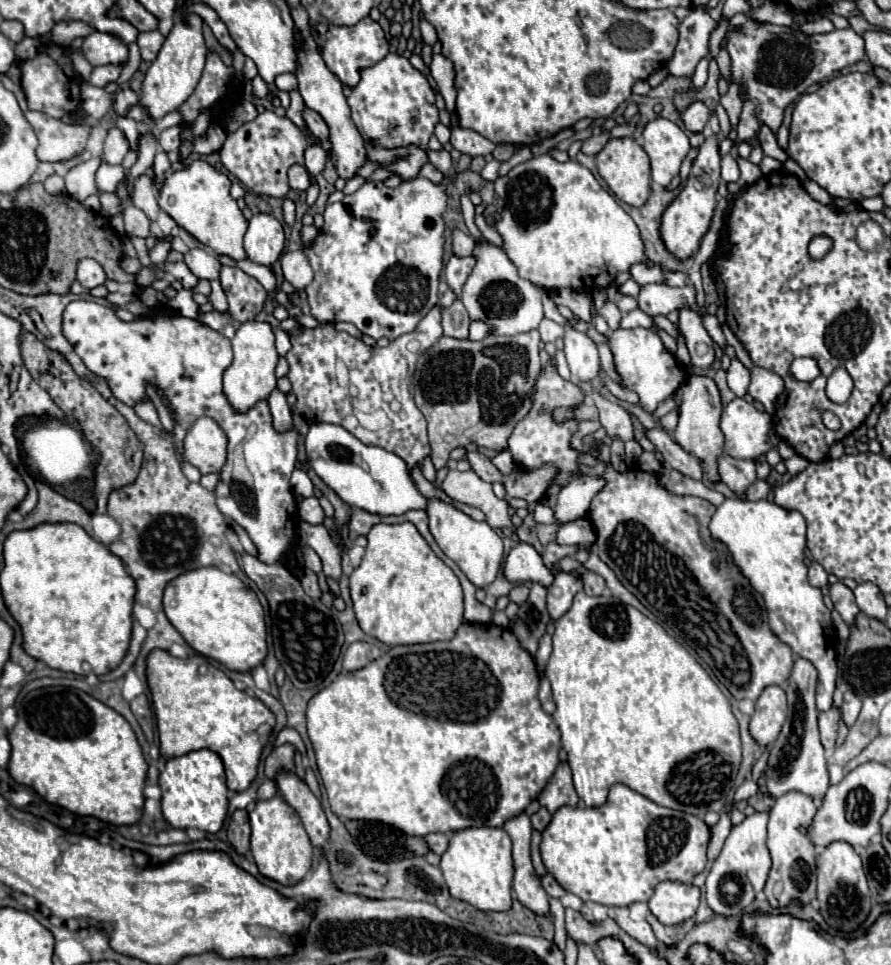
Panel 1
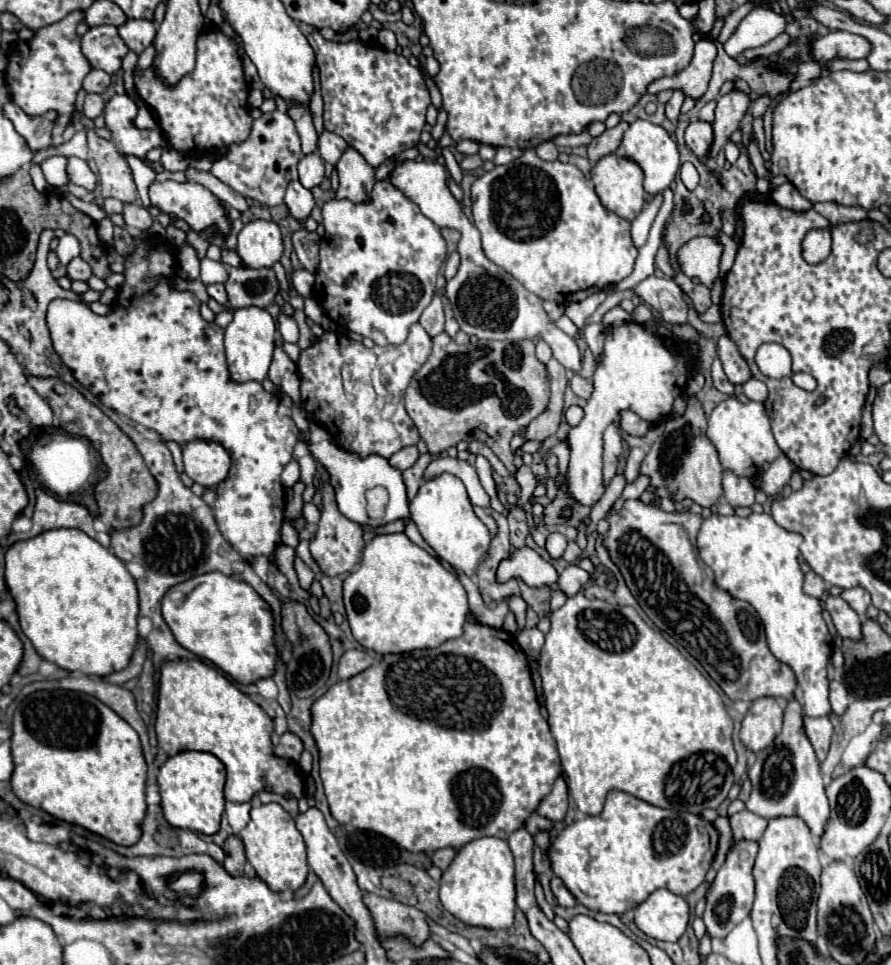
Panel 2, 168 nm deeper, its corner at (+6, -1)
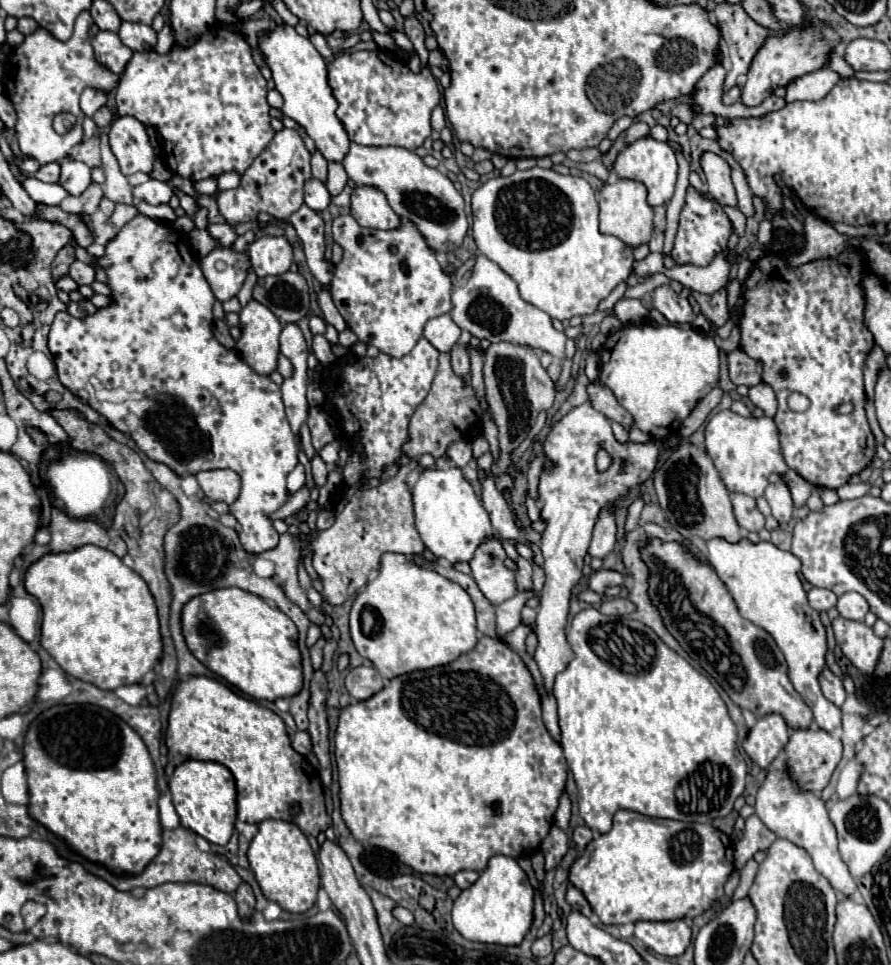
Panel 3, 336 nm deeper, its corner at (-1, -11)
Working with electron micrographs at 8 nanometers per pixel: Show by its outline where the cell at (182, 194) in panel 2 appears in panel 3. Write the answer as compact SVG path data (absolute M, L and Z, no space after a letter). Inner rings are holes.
M149 178L147 182L133 188L133 196L137 200L147 200L149 204L167 204L173 190L167 182L159 182L155 178Z

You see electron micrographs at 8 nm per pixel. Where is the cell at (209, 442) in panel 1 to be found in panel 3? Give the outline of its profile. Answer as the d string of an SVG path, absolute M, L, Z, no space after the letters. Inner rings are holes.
M207 470L197 474L203 494L213 502L231 504L239 496L241 478L233 470Z

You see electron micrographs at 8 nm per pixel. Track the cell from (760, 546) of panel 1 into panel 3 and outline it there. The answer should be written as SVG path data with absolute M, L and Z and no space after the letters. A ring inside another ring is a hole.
M713 538L707 542L707 560L731 592L739 614L767 630L781 648L789 664L789 678L795 690L813 710L815 724L825 732L833 732L837 726L841 726L841 710L823 696L817 680L819 672L825 668L827 638L819 612L811 610L801 578L797 576L801 568L799 558L795 558L791 552L779 550L771 542L751 544L749 540L741 540L731 544L721 538Z

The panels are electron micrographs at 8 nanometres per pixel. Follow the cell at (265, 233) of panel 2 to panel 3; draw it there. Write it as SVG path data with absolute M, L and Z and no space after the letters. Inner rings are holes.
M265 236L249 246L249 258L259 278L269 274L283 274L293 262L293 250L287 238Z

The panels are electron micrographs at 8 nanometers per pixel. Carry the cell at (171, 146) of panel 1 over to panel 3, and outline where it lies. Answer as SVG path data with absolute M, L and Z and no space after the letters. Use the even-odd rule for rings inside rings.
M119 116L113 120L109 130L109 146L125 176L135 172L151 174L157 156L145 126L137 118Z

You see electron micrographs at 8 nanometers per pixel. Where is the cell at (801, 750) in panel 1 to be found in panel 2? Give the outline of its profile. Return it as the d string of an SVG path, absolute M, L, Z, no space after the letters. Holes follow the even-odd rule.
M796 698L788 700L782 732L768 748L758 752L756 762L748 770L748 776L752 780L752 794L746 802L746 808L766 820L774 816L800 816L818 838L824 832L826 820L830 816L830 806L824 794L820 762L816 760L814 748L804 732L802 718L804 706Z

